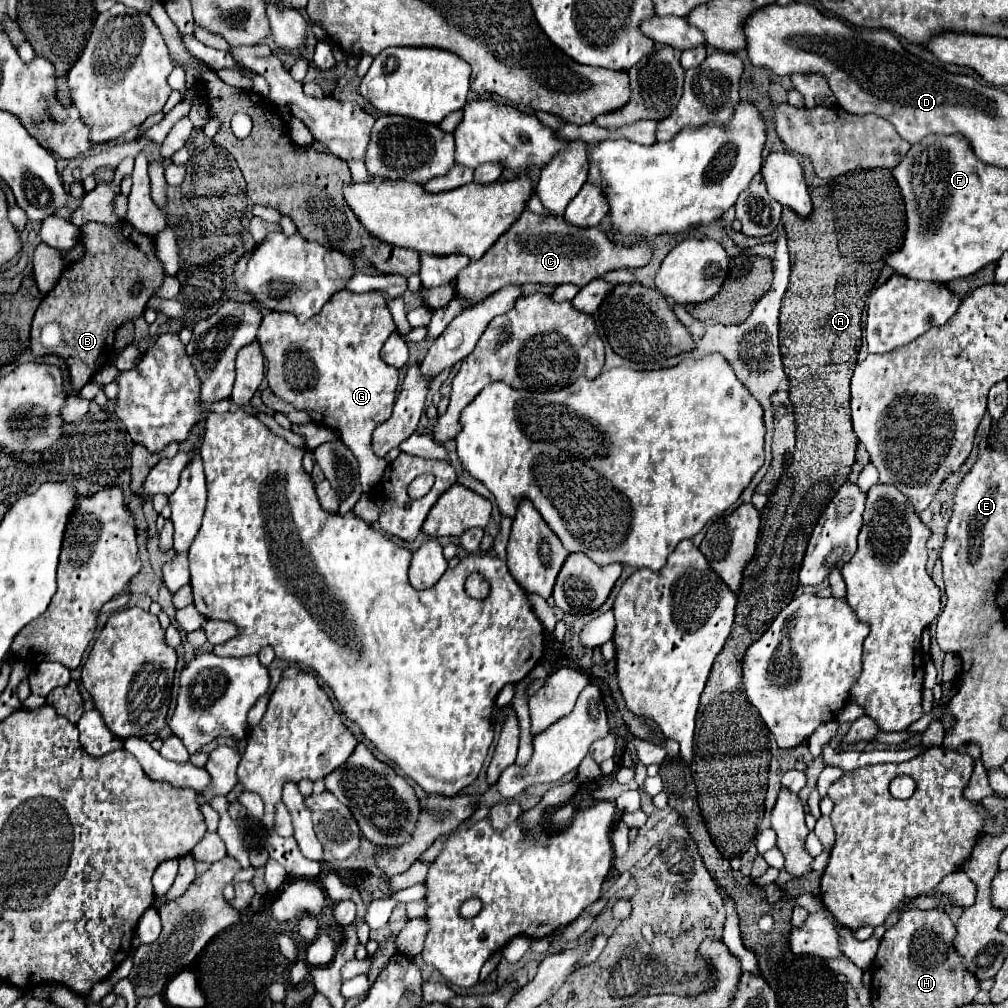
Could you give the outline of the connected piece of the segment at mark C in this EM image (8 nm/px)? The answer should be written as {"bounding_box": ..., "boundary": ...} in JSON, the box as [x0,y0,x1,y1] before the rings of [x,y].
{"bounding_box":[457,212,651,302],"boundary":[[[523,212],[521,218],[509,228],[479,260],[471,260],[465,270],[457,276],[457,294],[473,302],[481,302],[491,292],[507,284],[575,284],[585,286],[591,280],[617,268],[639,268],[651,258],[651,244],[639,242],[635,246],[615,246],[607,240],[605,232],[595,228],[577,228],[567,224],[563,218],[539,216]]]}

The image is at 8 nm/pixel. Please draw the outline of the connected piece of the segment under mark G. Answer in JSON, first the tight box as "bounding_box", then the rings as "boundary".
{"bounding_box":[257,290,399,492],"boundary":[[[339,290],[337,294],[333,294],[333,298],[329,298],[321,312],[307,322],[299,322],[293,314],[287,312],[267,312],[257,334],[257,342],[267,360],[267,382],[273,394],[293,404],[297,410],[307,412],[311,420],[319,420],[315,422],[317,426],[325,426],[341,434],[341,440],[359,460],[363,492],[373,492],[387,470],[385,458],[375,456],[371,450],[371,434],[381,422],[391,416],[399,384],[397,368],[387,365],[379,356],[387,336],[393,331],[399,332],[387,308],[387,302],[381,300],[381,296],[383,294],[377,290],[365,294]]]}

